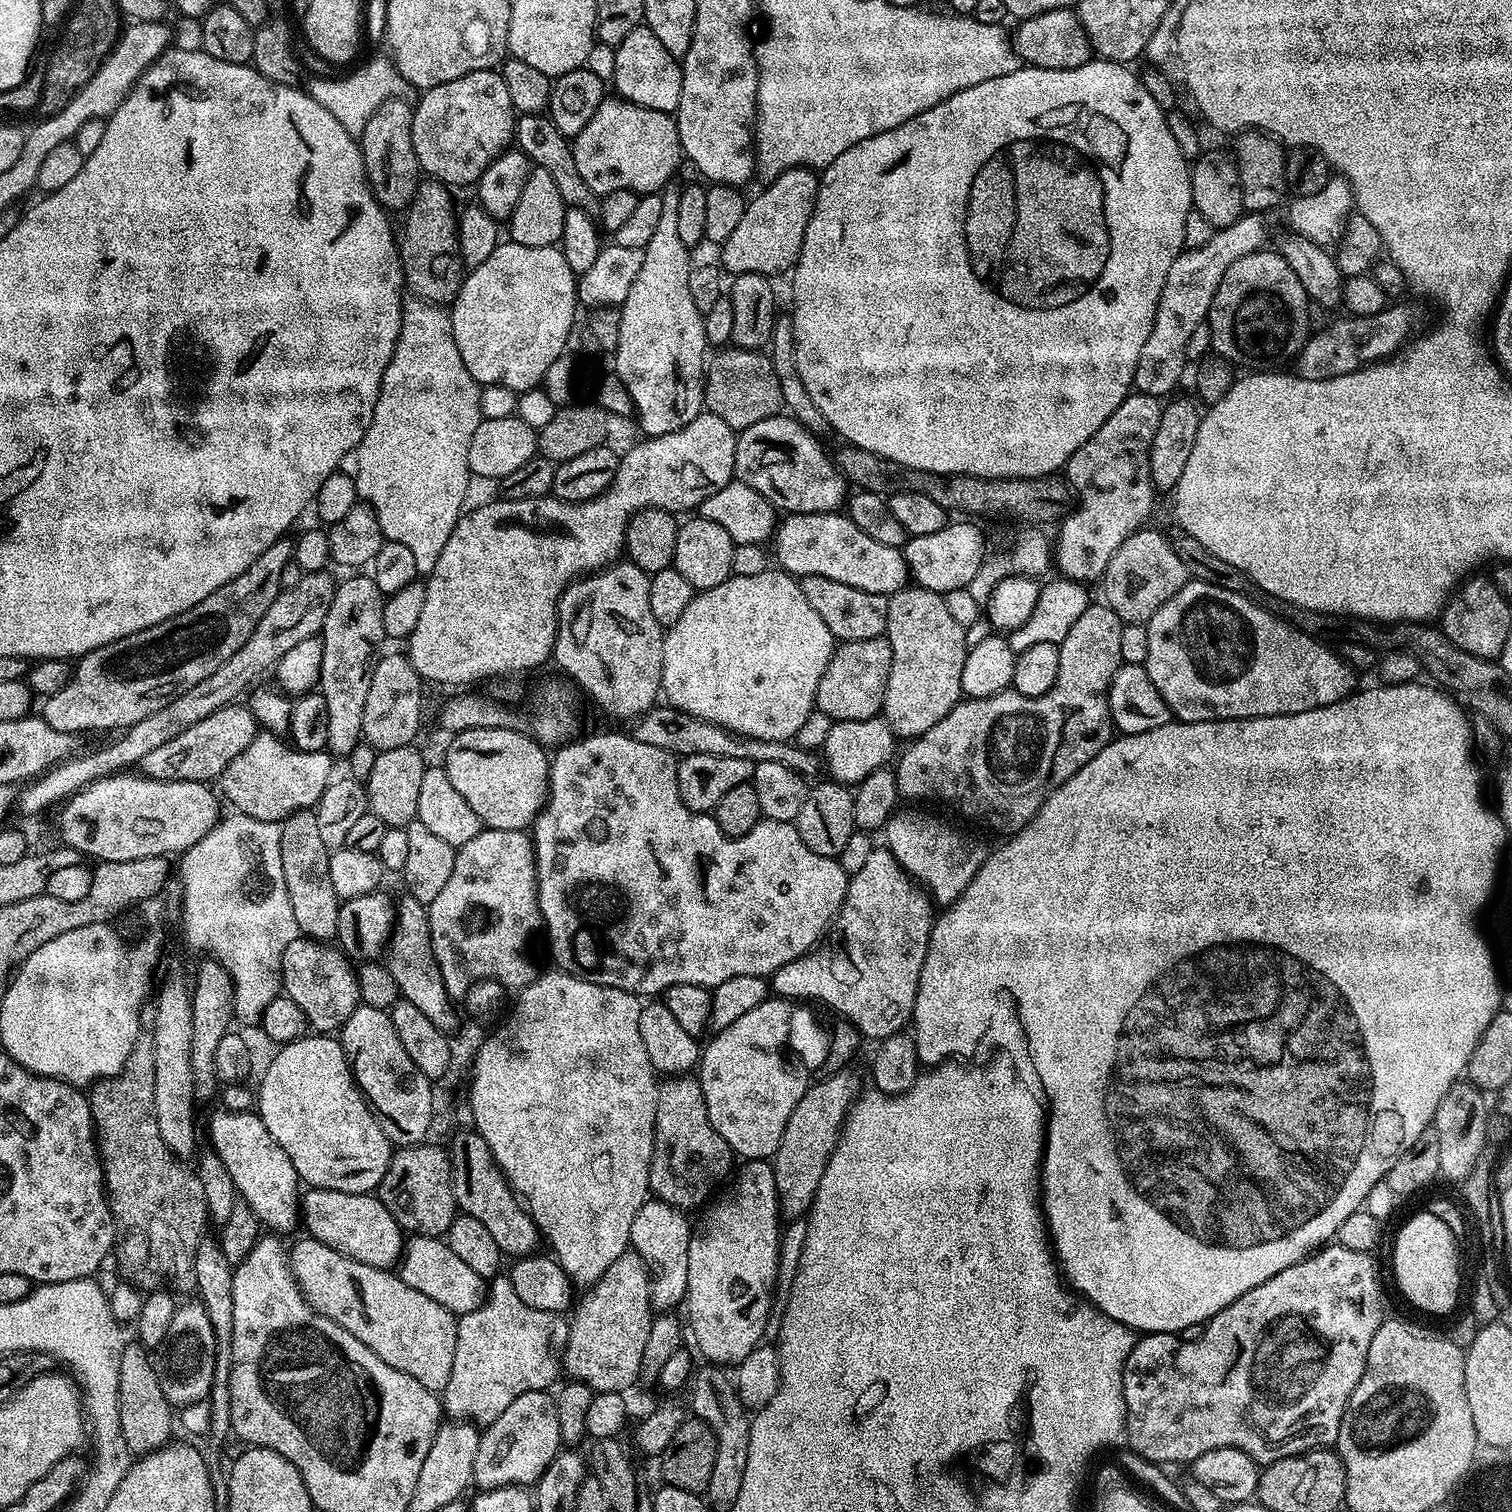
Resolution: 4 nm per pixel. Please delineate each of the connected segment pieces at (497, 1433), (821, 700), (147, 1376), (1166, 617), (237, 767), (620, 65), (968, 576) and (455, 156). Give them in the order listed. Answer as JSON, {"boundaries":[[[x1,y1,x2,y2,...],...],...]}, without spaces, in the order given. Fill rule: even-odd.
{"boundaries":[[[547,1391,527,1392,480,1432,478,1454,474,1454,472,1484,480,1490,532,1486,562,1448,555,1399]],[[884,636,866,638,865,640,843,641,833,651,830,662,822,674,822,682,818,682,815,711,826,714,832,721,838,720,871,720,881,715,886,694,886,682,890,678,892,651]],[[139,1342,125,1343,120,1349,120,1361,118,1362,118,1418,122,1422,122,1438,126,1438,126,1446,129,1453,143,1454,153,1451,169,1441,174,1428,174,1408,168,1403,158,1386,155,1363,150,1359,149,1349]],[[1195,578,1189,579,1188,583,1170,598,1170,602,1164,605,1153,614,1148,620,1148,633,1150,634,1150,654,1146,658,1144,667,1150,674,1150,682,1162,694,1167,702,1168,709,1172,711,1173,717,1180,722,1191,722,1194,720,1253,720,1259,716,1289,716,1290,714,1302,714,1306,710,1314,710,1322,706,1330,706,1339,700,1345,700,1348,695,1357,687,1357,677,1351,668,1340,660,1333,649,1328,649,1328,644,1323,640,1315,640,1294,625,1287,624,1274,614,1270,614,1262,606,1258,606,1249,596,1238,594,1234,590,1222,590,1222,586,1214,586,1205,580]],[[261,731,238,754,218,778,218,792,233,804,241,816,258,818,262,822,280,824,298,808,312,808,333,779,333,757,327,751,302,752,279,736],[228,799,228,800,227,800]],[[646,26,630,30,620,44,615,45,616,69,611,83,623,99,634,102,643,108,658,110,659,112,675,113,678,98,682,90,682,64,677,57,672,56,662,46]],[[950,522,934,534,922,534,909,539,902,551,907,561,911,577,921,588,929,588,938,593,968,587,968,583,978,574,984,564,984,532,976,522]],[[491,68,474,70,462,78,454,78,454,82,442,82,429,88,421,96,424,97,415,102,412,109,412,141,421,169,433,179,449,186,475,185,481,174,509,151,516,134,518,113,510,102,510,93,506,91,503,75]]]}

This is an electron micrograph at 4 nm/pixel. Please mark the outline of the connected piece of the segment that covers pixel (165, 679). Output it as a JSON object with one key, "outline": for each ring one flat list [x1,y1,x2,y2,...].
{"outline":[[281,538,270,546,238,578,226,582,210,598,202,598,198,606,178,614,175,620,158,622,138,634,130,634,126,638,118,638,106,646,93,652,87,652,79,657,75,665,72,681,62,690,58,690,52,704,46,713,48,724,58,732,77,734,76,732,102,732,106,728,119,728,125,730,142,722,142,718,150,718,154,710,162,710,166,702,174,702,178,694,186,694,190,686,198,686,202,678,210,678,218,666,222,666,241,648,242,642,254,634,254,626,262,622,262,614,270,610,270,602,278,598,282,591,282,570,290,562,294,554,294,544,291,539]]}

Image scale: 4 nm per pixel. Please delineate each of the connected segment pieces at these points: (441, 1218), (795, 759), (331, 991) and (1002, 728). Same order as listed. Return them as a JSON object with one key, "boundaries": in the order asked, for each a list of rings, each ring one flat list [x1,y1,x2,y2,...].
{"boundaries":[[[421,1142,397,1147,392,1153,392,1161,380,1183,378,1195,380,1201,390,1210,390,1214,394,1214,394,1218,400,1223,400,1227,405,1233,440,1238,455,1222,458,1205,452,1185,452,1157,445,1149,443,1152,438,1145,432,1143]],[[653,706,646,715,640,717,634,728,636,728,634,735,638,742,658,746,658,750,666,750,677,758,690,754,714,754,726,758,746,758,751,760,753,765,762,762,782,762,782,766,790,766,790,770,794,770,794,774,798,774,806,782,815,781,819,777,816,775,822,772,822,764,817,753,802,750,794,742,737,738,724,728,708,724,704,720,696,720,667,706]],[[311,938,290,942,282,954,280,982,283,995,302,1006,302,1014,306,1014,309,1025,317,1033,332,1034,343,1028,346,1018,350,1018,361,1003,357,969,354,964,352,968,348,957,349,953,335,943]],[[1103,602,1089,603,1086,614,1082,614,1082,618,1078,618,1078,622,1074,622,1074,626,1070,626,1066,638,1059,644,1058,678,1049,692,1041,696,1027,696,1015,690,1005,690,984,698,961,699,960,703,950,710,950,714,946,714,946,718,942,718,942,722,930,726,930,730,926,730,926,734,915,737,905,747,909,748,901,754,900,761,898,761,898,756,894,764,894,771,900,796,908,800,929,800,932,804,945,804,946,807,953,808,958,815,965,816,966,819,973,820,974,823,981,824,982,827,989,828,992,832,1011,834,1022,831,1035,818,1036,811,1044,804,1045,796,1054,789,1061,788,1075,772,1082,770,1082,766,1086,766,1086,762,1090,762,1090,758,1097,756,1107,746,1108,741,1113,739,1114,725,1108,705,1108,691,1112,685,1114,674,1118,674,1120,665,1124,663,1122,658,1122,630,1124,626,1124,621,1120,620,1118,614,1114,614,1114,610,1107,604]]]}

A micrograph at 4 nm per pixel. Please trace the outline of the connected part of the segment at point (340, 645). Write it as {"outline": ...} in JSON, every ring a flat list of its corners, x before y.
{"outline":[[352,574,349,580,341,579,336,585,336,593,334,594,334,602,330,602,330,610,326,610,326,618,324,619,324,627,322,629,322,639,324,642,324,653,322,654,322,670,320,671,320,683,318,685,319,695,326,698,326,714,328,721,326,722,326,738,328,739,327,751,333,757,347,758,351,756,354,749,356,749,362,742,362,709,366,706,366,693,370,691,370,678,376,669,376,661,378,653,381,651,380,643,386,640,384,634,384,602,386,599,385,593,378,590,378,586,372,581,371,575,364,574,364,576,356,576,360,574]]}

